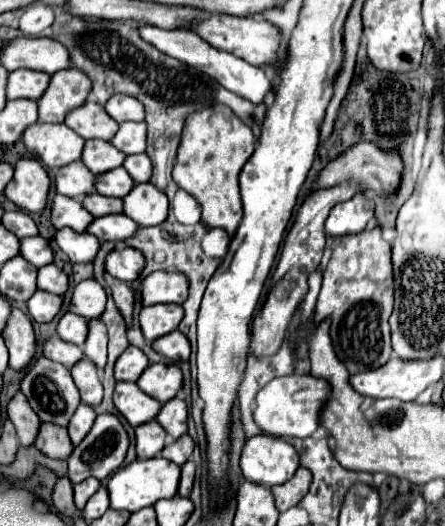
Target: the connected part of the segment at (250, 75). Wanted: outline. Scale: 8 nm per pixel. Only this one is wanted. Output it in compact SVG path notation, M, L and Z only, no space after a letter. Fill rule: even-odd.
M143 25L139 29L139 33L141 33L141 37L145 37L145 41L149 41L157 49L161 49L165 55L175 57L181 63L187 63L187 65L195 67L197 71L213 77L223 87L227 87L229 91L233 91L233 93L249 99L251 103L263 103L271 95L271 83L265 77L265 73L263 73L261 67L255 67L255 65L251 65L251 63L247 63L247 61L243 61L239 57L233 57L233 53L217 51L215 47L211 47L207 41L203 41L201 37L197 37L189 29L173 29L173 31L167 31L167 29L157 29L153 25Z

